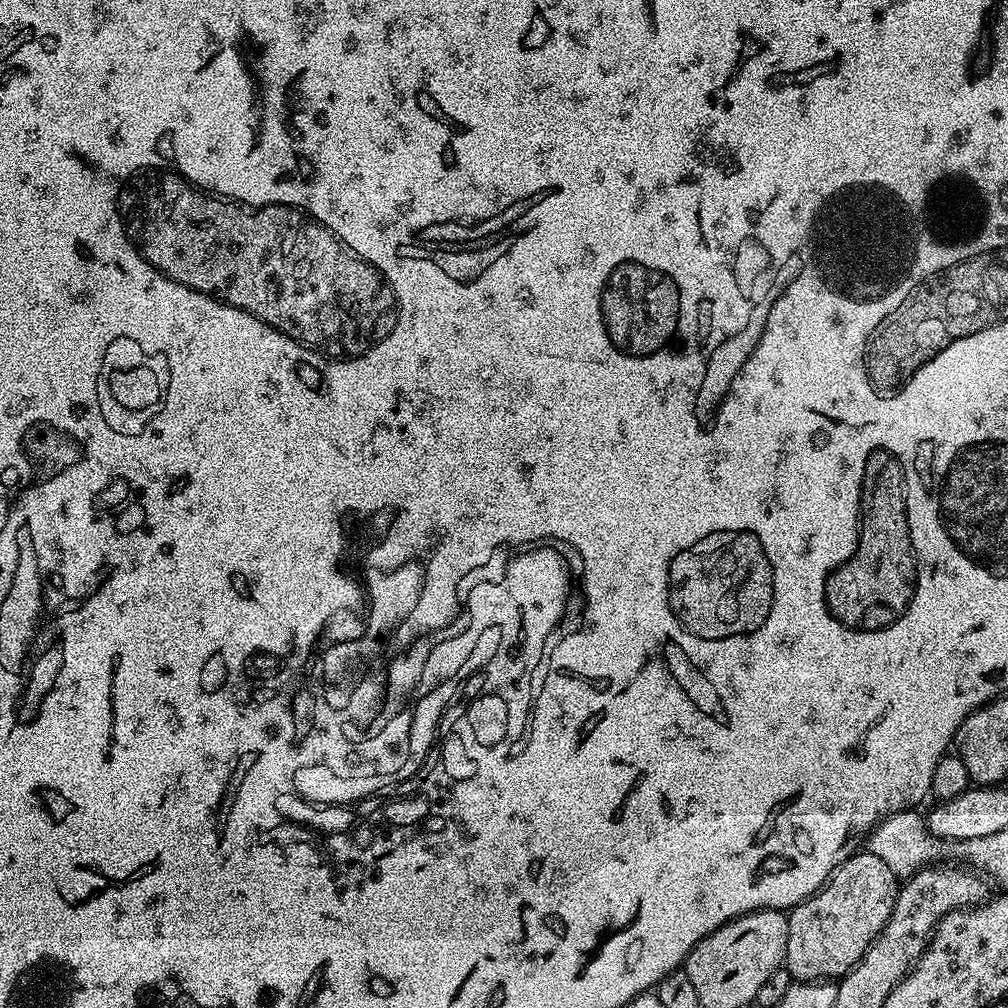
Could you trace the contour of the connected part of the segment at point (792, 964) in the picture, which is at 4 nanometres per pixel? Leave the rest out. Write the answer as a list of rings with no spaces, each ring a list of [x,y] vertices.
[[[857,851],[832,871],[824,887],[787,913],[788,941],[783,967],[796,982],[832,982],[864,957],[894,910],[898,878],[882,858]]]

